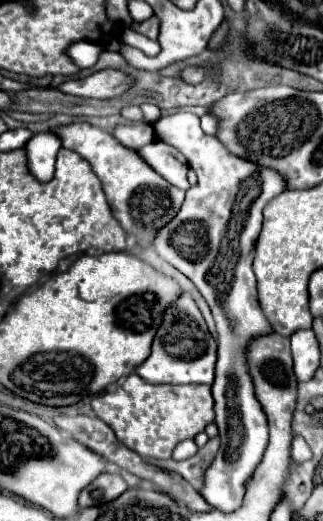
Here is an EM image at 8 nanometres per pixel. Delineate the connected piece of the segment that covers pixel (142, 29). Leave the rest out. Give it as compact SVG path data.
M152 16L152 18L148 18L148 20L140 22L140 24L132 24L132 28L134 28L136 32L144 34L144 36L150 38L150 40L156 40L156 38L158 38L158 20L156 20L156 16Z

